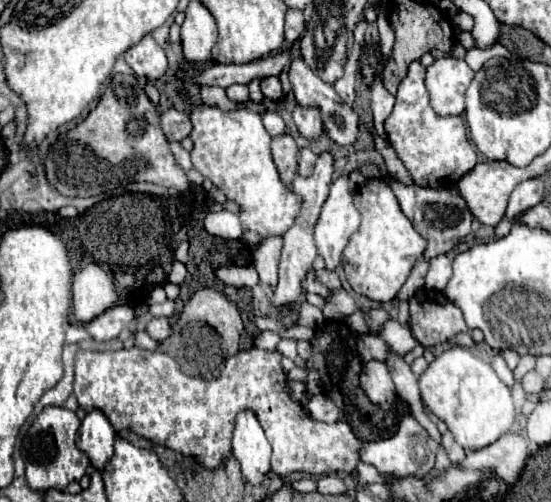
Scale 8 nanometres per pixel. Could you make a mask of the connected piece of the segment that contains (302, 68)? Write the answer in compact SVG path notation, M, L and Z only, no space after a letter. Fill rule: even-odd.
M294 58L290 62L290 68L288 68L288 78L290 78L290 84L292 84L292 92L298 100L300 106L318 106L322 110L322 120L324 120L324 130L328 132L328 136L336 142L336 144L342 144L342 146L350 146L354 144L356 140L356 132L358 132L358 114L346 106L338 94L334 92L334 88L330 84L326 84L324 80L320 80L308 66L302 58Z

